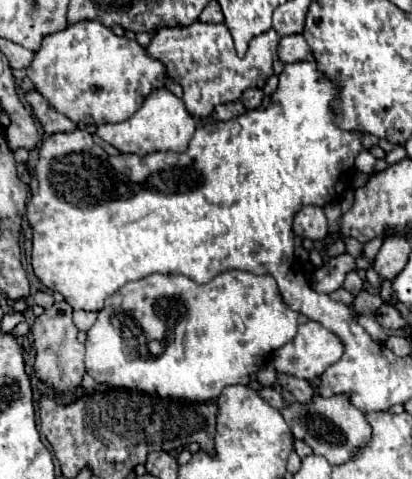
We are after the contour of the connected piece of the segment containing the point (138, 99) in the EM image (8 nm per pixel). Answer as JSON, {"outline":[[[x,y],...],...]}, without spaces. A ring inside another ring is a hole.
{"outline":[[[79,21],[75,25],[69,25],[65,31],[47,35],[41,49],[35,53],[27,75],[51,107],[67,115],[71,121],[85,125],[127,121],[155,89],[169,89],[177,97],[183,95],[181,85],[169,77],[165,63],[149,57],[147,49],[141,47],[135,39],[117,37],[109,27],[101,25],[99,21]]]}

